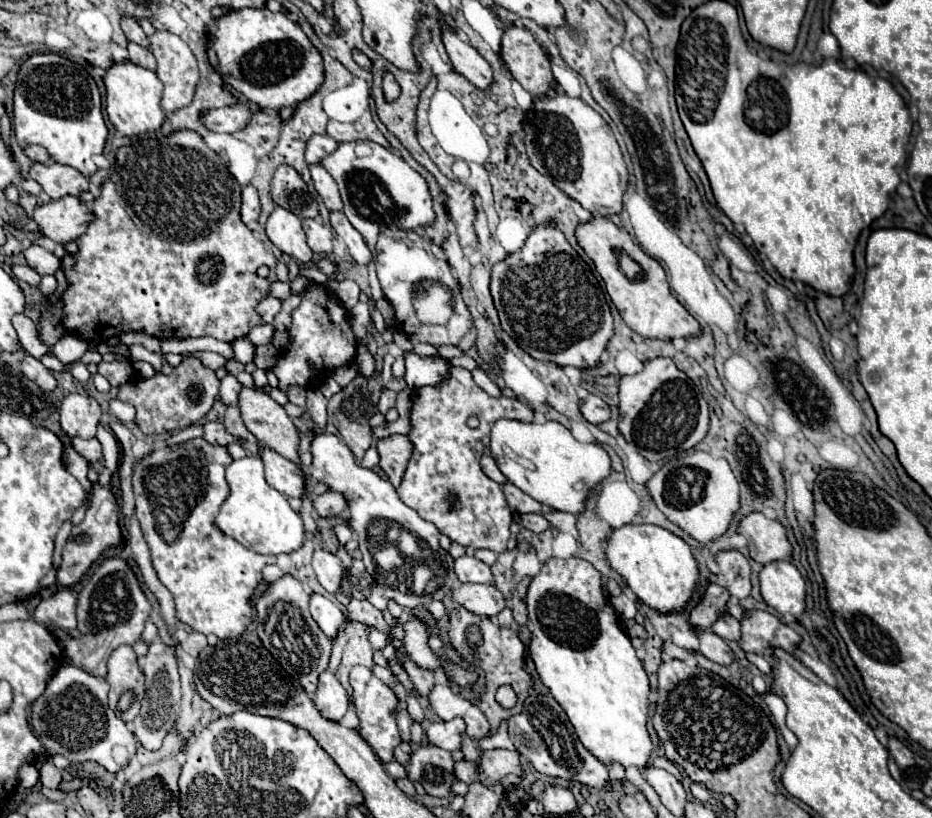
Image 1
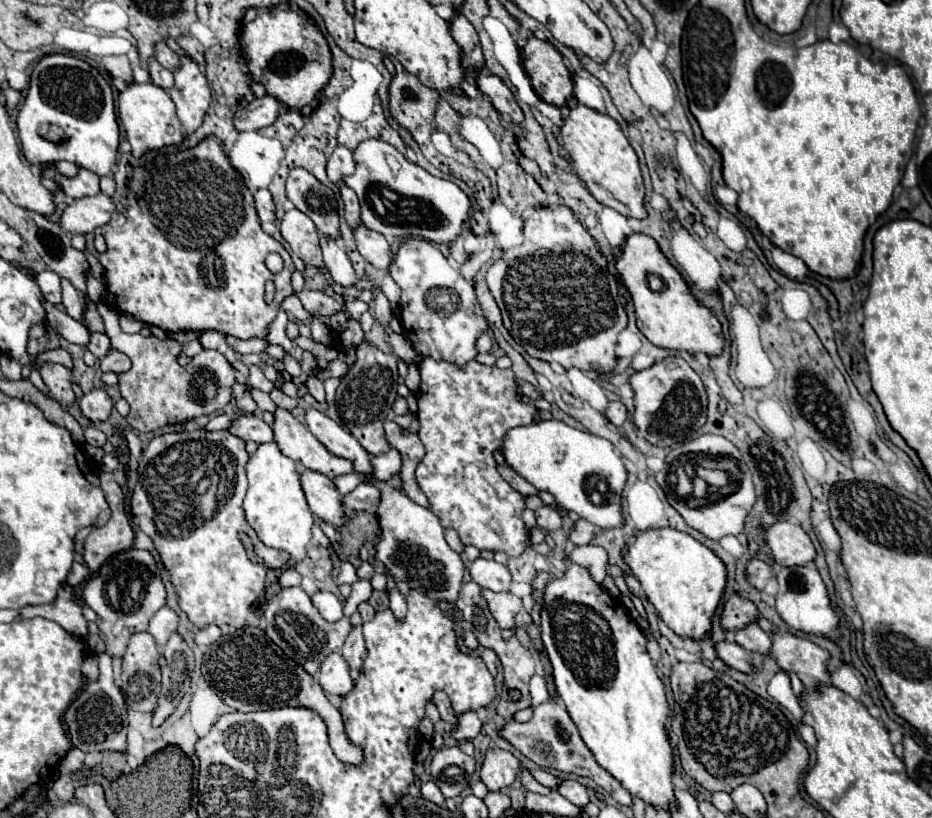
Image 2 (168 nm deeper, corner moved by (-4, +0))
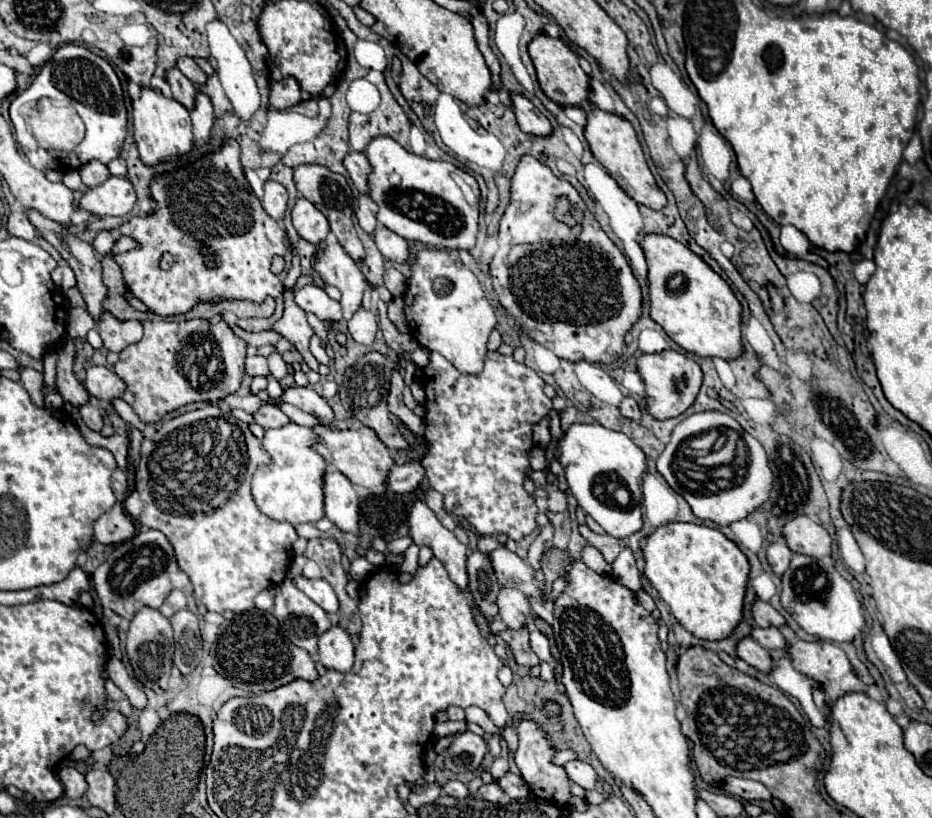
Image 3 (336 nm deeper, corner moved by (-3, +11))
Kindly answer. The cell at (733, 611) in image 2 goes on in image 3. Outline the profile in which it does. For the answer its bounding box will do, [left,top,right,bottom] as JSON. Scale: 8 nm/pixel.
[752,600,786,628]

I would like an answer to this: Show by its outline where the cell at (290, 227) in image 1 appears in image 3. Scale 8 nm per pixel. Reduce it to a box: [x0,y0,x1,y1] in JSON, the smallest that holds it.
[292,198,330,246]

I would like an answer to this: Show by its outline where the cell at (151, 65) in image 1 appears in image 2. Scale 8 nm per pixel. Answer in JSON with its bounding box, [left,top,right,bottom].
[149,59,173,89]

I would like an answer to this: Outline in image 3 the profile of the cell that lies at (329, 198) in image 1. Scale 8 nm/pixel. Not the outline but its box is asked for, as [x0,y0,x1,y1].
[356,196,378,236]

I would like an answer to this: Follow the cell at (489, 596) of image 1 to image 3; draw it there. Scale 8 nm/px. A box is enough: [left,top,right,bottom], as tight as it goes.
[498,588,534,630]

